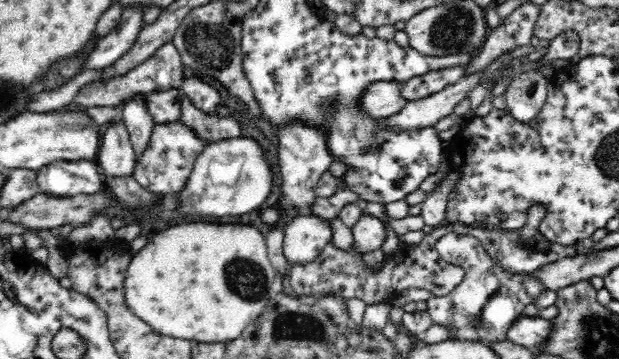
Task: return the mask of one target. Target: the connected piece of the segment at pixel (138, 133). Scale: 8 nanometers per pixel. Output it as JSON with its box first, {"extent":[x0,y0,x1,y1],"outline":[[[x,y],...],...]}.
{"extent":[122,94,154,162],"outline":[[[139,94],[137,100],[132,100],[131,102],[130,100],[128,99],[122,103],[124,105],[122,119],[129,133],[129,140],[134,150],[135,161],[138,162],[148,145],[154,121],[148,115],[145,108],[146,98],[144,98],[144,94]]]}

